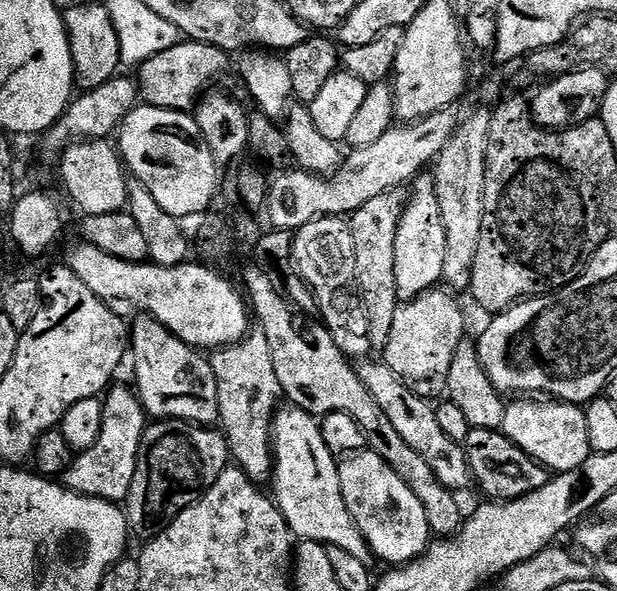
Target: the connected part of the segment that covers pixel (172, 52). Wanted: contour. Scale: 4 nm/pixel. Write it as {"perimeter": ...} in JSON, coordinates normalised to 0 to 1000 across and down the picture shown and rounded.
{"perimeter":[[[293,71],[250,91],[237,107],[225,110],[224,162],[241,183],[267,183],[284,190],[310,191],[318,171],[345,147],[344,142],[370,115],[371,90],[339,74]]]}

